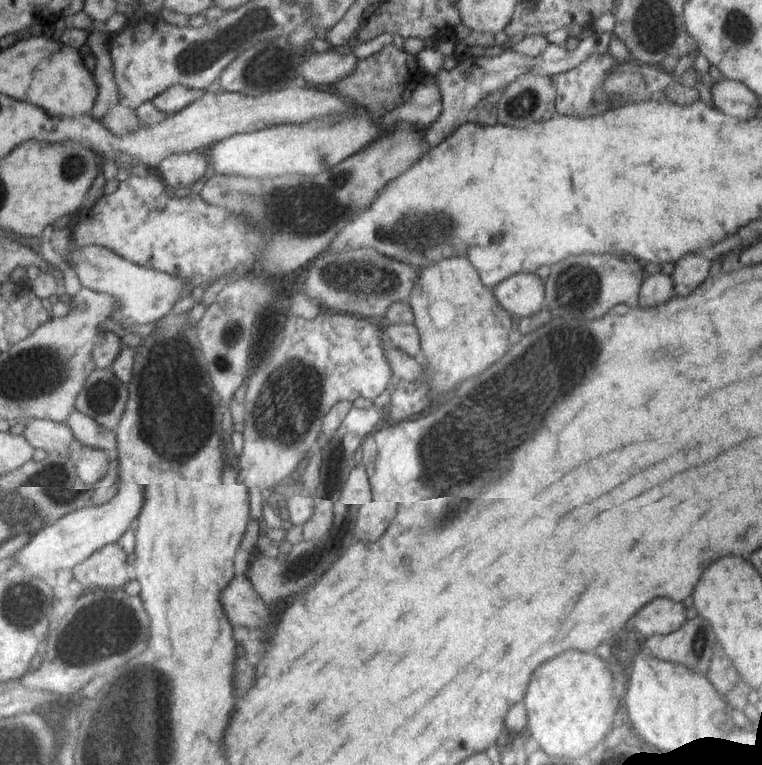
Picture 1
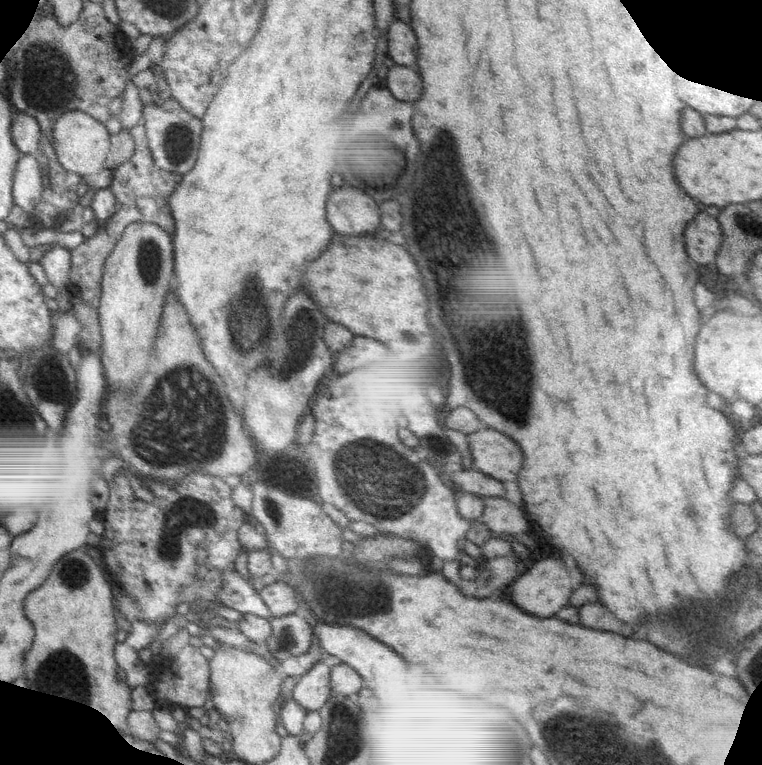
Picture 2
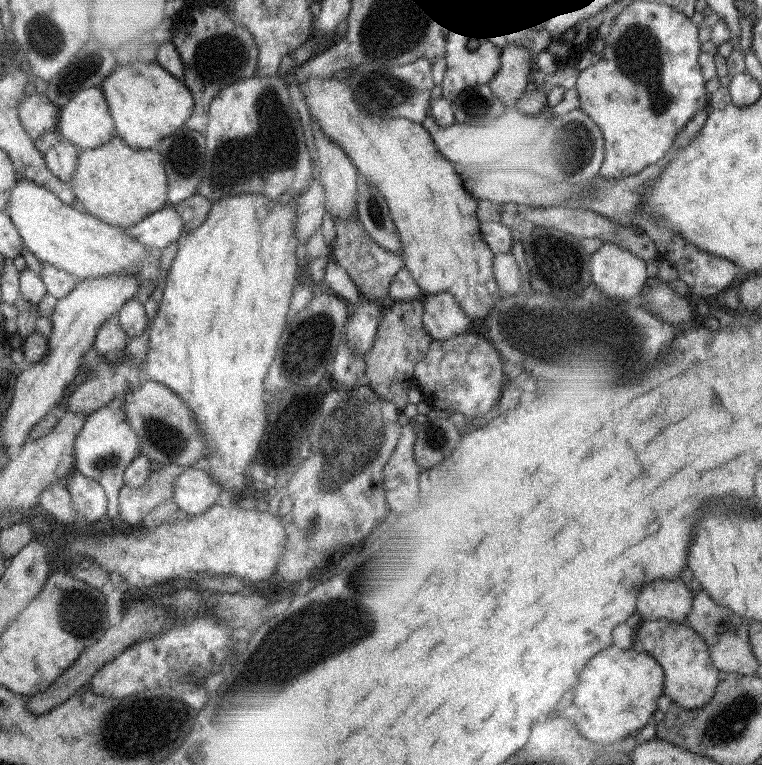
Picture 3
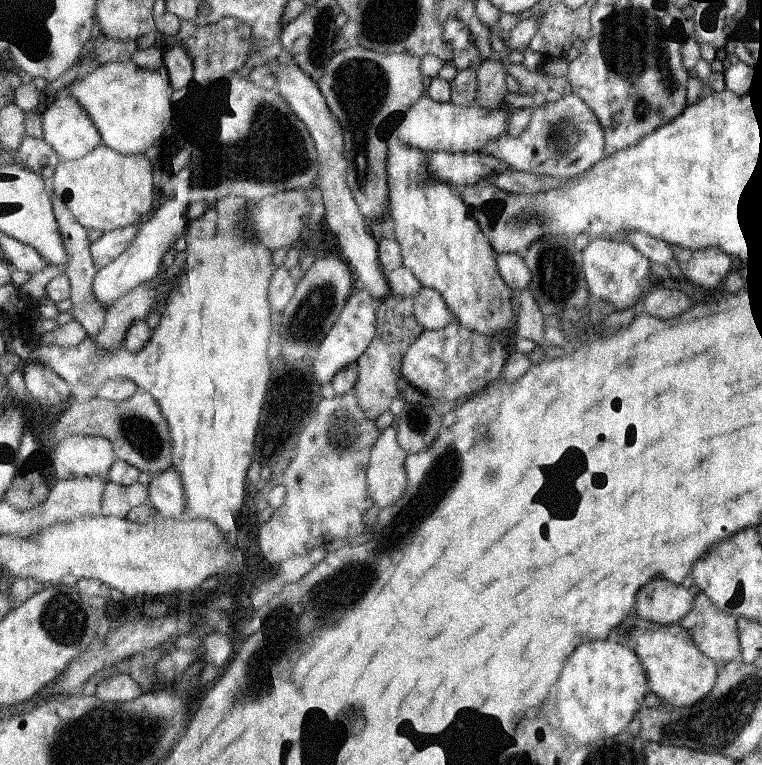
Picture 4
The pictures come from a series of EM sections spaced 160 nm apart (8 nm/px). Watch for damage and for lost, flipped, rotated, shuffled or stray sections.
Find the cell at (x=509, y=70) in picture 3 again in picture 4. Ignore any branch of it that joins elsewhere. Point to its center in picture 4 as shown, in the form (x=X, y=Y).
(x=491, y=87)

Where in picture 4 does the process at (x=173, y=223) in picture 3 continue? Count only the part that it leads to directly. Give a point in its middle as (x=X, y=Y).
(x=113, y=244)

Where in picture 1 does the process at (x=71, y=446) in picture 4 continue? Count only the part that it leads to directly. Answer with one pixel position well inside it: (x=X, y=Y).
(x=3, y=452)

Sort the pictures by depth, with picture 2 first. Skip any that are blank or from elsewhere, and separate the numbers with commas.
2, 1, 4, 3

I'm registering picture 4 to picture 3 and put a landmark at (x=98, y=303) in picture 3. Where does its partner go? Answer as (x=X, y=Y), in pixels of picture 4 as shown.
(x=100, y=312)

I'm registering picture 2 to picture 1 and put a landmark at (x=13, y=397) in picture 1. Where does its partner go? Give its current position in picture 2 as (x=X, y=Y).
(x=256, y=715)

